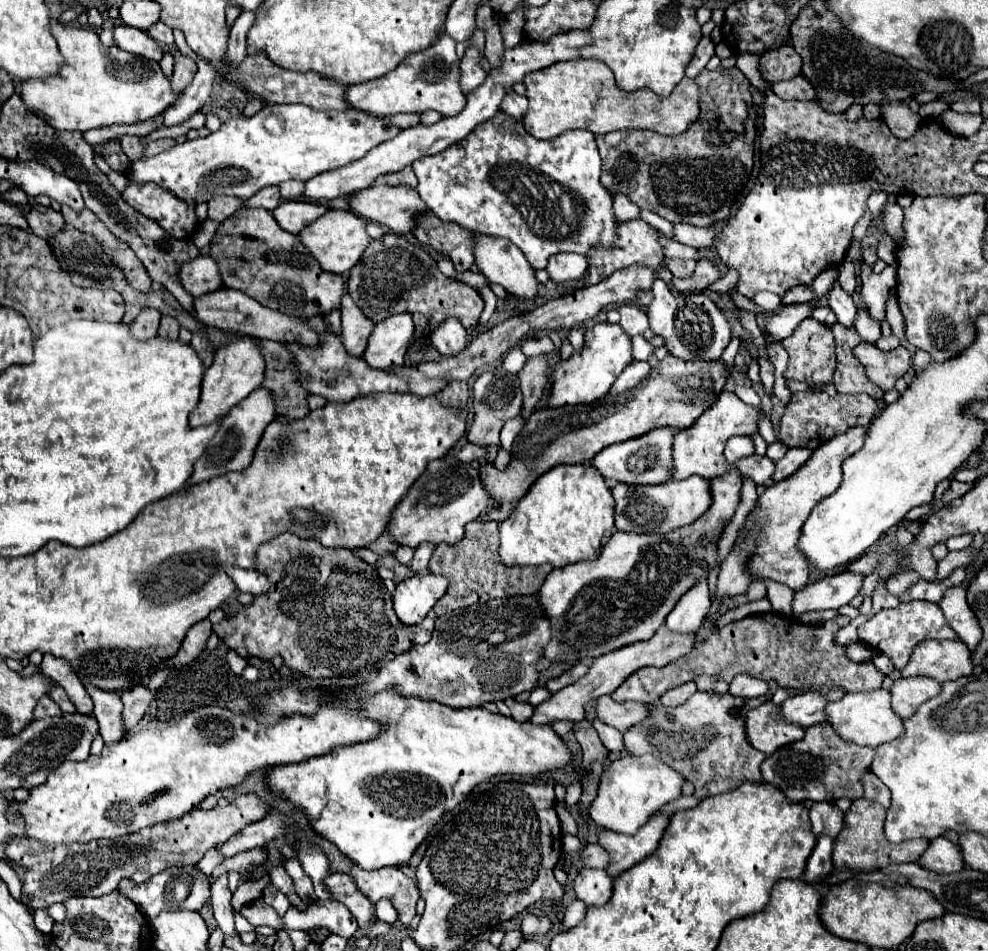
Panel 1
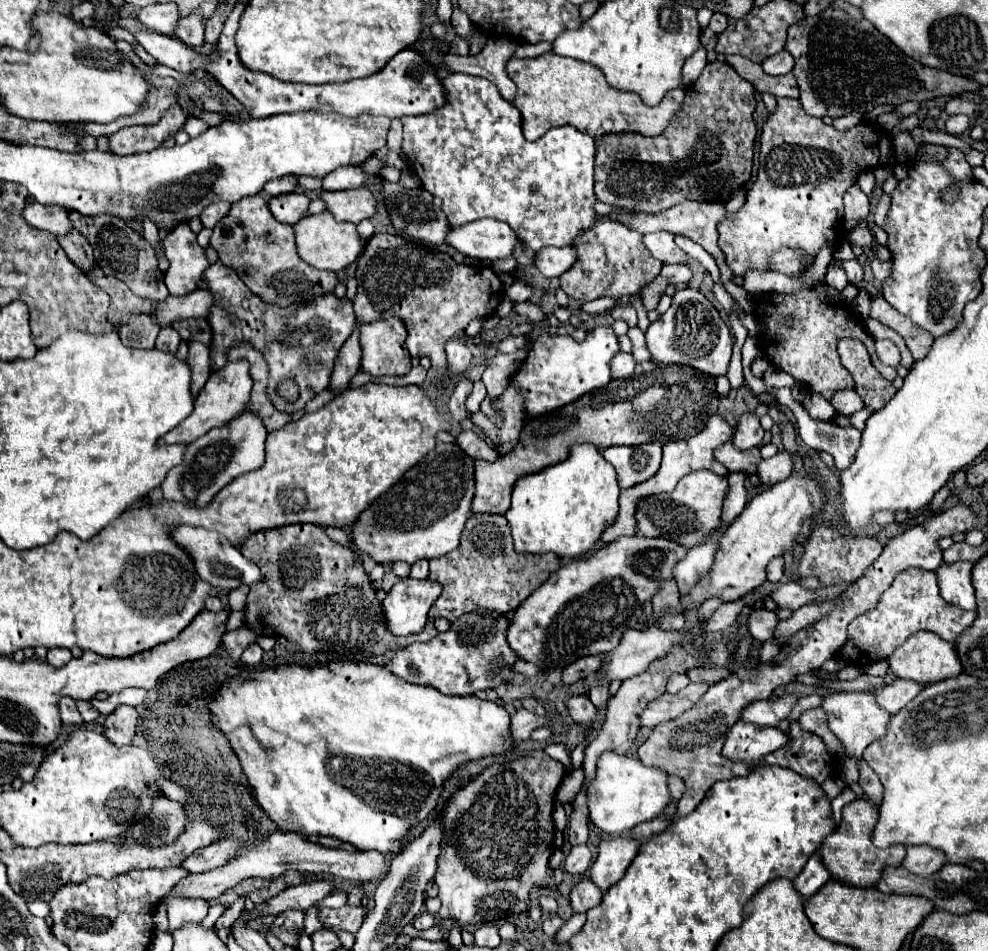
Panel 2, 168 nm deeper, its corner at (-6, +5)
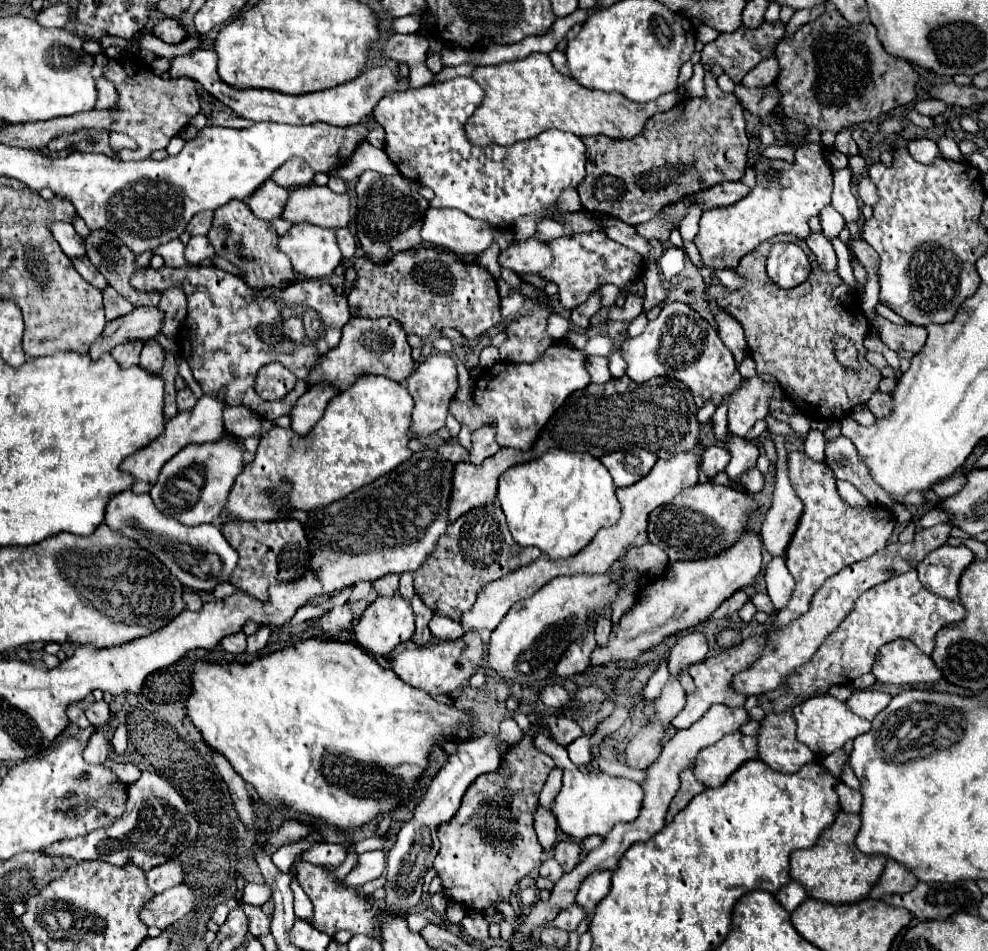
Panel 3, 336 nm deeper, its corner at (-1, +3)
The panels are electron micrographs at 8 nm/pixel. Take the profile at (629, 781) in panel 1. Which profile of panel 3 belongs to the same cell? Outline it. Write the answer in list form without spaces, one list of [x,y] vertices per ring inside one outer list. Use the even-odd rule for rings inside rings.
[[[539,728],[535,738],[533,738],[535,748],[543,750],[545,754],[549,754],[555,764],[563,770],[563,788],[555,798],[555,806],[553,806],[553,814],[557,818],[559,828],[573,836],[575,840],[583,840],[591,834],[599,834],[605,836],[607,832],[611,832],[611,828],[619,822],[631,822],[639,816],[639,808],[643,804],[643,786],[635,780],[629,778],[621,778],[621,776],[611,776],[603,770],[599,772],[581,772],[567,756],[567,750],[557,744],[555,740],[551,740],[551,736]]]

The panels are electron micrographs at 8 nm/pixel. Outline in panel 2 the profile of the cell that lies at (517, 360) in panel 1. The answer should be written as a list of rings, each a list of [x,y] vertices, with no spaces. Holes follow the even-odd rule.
[[[476,381],[473,383],[473,389],[471,394],[466,400],[466,408],[470,414],[476,413],[480,409],[480,404],[487,396],[487,391],[482,381]]]

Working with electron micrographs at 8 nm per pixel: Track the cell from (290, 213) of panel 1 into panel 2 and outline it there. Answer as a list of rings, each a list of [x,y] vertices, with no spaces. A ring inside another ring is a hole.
[[[288,192],[280,196],[272,196],[268,200],[268,208],[272,216],[276,216],[278,222],[282,224],[296,224],[298,220],[302,220],[306,216],[308,204],[310,200],[302,192]]]

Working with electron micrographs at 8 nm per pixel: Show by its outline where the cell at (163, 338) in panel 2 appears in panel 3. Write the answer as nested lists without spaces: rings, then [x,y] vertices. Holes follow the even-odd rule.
[[[147,340],[141,352],[141,362],[139,366],[145,368],[147,372],[161,372],[165,362],[165,350],[161,348],[161,344],[157,340]]]

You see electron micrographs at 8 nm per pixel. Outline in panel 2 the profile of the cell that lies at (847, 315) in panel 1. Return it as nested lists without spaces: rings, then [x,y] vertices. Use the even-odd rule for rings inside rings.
[[[830,262],[830,264],[828,264],[826,284],[828,284],[828,286],[832,286],[832,288],[836,288],[838,292],[842,292],[842,290],[846,288],[848,278],[846,278],[846,272],[844,272],[844,268],[842,268],[840,264],[836,264],[836,262]]]

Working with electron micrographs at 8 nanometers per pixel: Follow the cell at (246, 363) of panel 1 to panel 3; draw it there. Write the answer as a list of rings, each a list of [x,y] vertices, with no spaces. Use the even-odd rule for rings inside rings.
[[[201,396],[191,410],[179,412],[173,418],[169,418],[167,424],[165,424],[165,432],[159,438],[155,438],[151,444],[147,444],[139,452],[135,452],[127,460],[123,460],[121,468],[135,476],[133,492],[137,492],[137,494],[149,492],[153,488],[153,484],[157,482],[157,476],[159,476],[159,470],[163,468],[163,464],[167,460],[171,460],[187,444],[203,444],[203,442],[219,440],[225,434],[225,428],[223,428],[223,410],[225,410],[225,406],[227,404],[221,398]]]

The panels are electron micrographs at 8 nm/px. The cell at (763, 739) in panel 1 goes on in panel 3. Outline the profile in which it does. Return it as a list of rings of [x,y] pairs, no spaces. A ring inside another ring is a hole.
[[[741,732],[727,734],[699,752],[695,758],[695,774],[705,786],[715,788],[747,760],[759,760],[757,736],[745,736]]]

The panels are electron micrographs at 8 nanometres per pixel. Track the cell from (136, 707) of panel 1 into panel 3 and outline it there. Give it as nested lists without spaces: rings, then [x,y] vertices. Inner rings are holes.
[[[97,728],[95,734],[89,738],[89,744],[83,752],[83,758],[89,764],[101,764],[109,758],[109,754],[113,752],[113,746],[109,742],[109,732],[107,728]]]

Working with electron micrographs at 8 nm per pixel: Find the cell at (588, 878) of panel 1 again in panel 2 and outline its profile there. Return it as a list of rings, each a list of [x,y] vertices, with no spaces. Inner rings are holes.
[[[582,878],[574,890],[570,892],[570,904],[574,912],[588,912],[590,908],[598,906],[602,900],[600,890],[596,890],[596,886],[592,886],[592,882],[588,882],[588,878]]]

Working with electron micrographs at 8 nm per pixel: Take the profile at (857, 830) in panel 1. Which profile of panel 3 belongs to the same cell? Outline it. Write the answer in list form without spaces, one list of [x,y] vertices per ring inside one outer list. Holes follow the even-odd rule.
[[[839,810],[835,822],[819,836],[819,840],[813,848],[793,852],[793,856],[791,856],[791,878],[801,882],[807,888],[807,894],[811,898],[817,898],[817,900],[823,900],[823,902],[829,902],[829,904],[853,904],[853,902],[867,898],[871,888],[879,882],[879,876],[883,874],[883,866],[887,862],[887,856],[883,856],[883,854],[867,856],[867,854],[859,852],[855,848],[855,836],[857,836],[859,828],[861,828],[861,816],[859,814]]]

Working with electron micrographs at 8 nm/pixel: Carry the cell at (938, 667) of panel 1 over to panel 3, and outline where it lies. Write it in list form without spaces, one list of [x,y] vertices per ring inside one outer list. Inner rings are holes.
[[[907,638],[881,646],[871,672],[879,682],[893,686],[937,684],[943,678],[935,662]]]

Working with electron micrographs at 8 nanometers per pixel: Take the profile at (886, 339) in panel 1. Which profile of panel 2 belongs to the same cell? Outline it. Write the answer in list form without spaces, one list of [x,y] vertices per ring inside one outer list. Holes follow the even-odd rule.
[[[878,340],[876,342],[876,354],[888,366],[896,368],[900,364],[900,352],[898,352],[898,348],[890,340]]]

